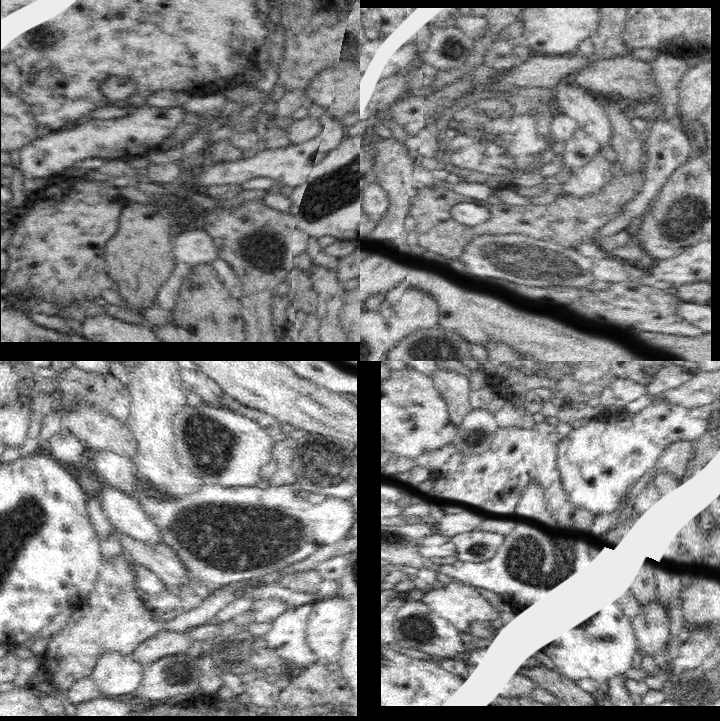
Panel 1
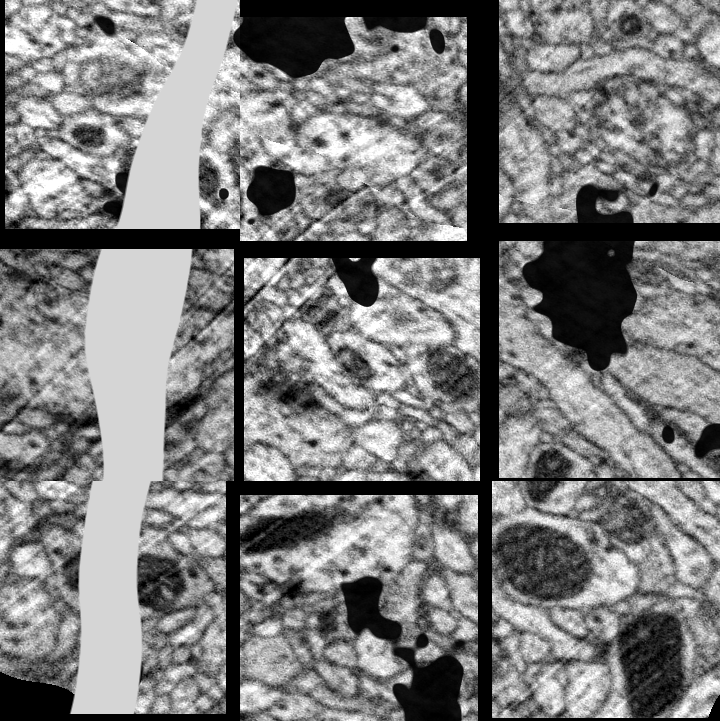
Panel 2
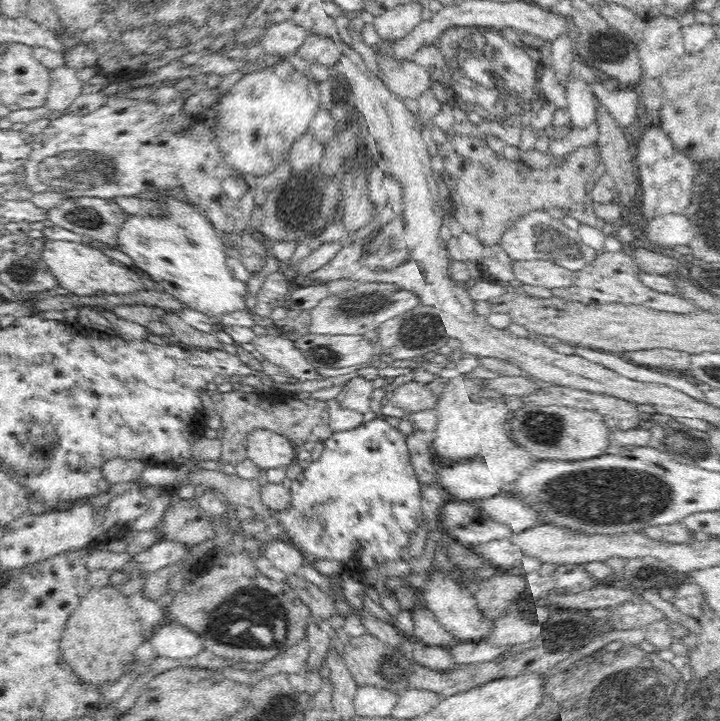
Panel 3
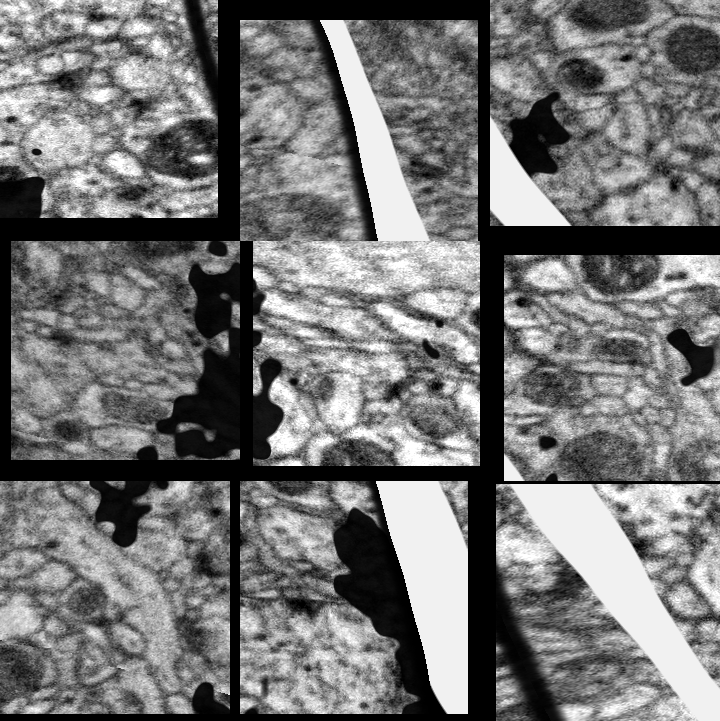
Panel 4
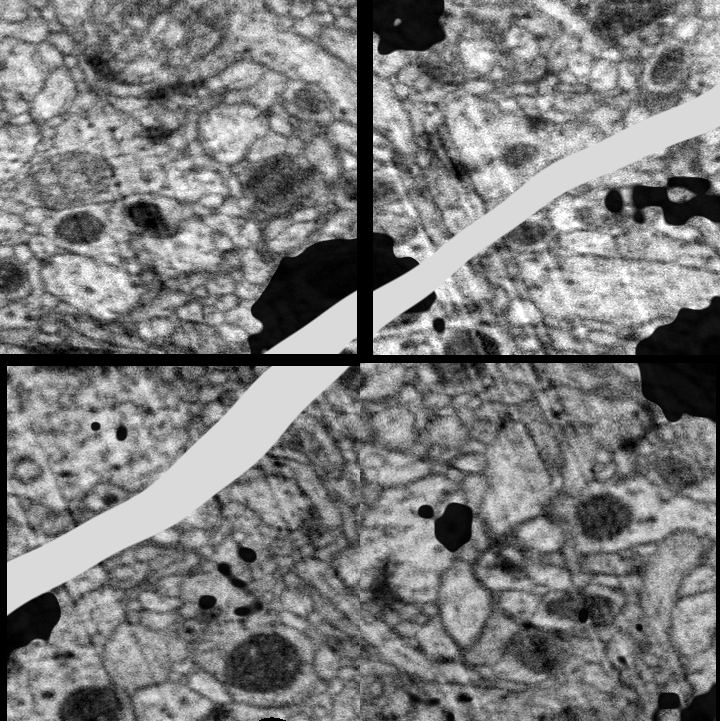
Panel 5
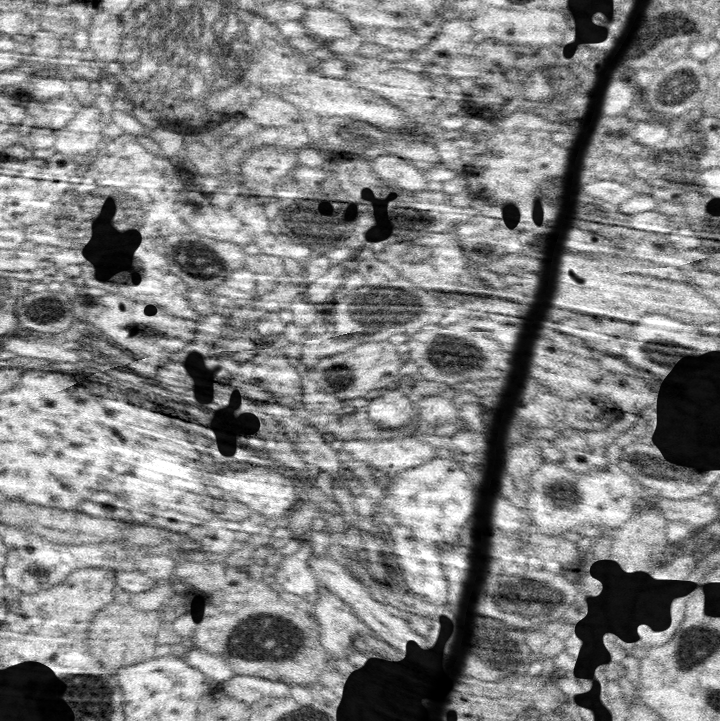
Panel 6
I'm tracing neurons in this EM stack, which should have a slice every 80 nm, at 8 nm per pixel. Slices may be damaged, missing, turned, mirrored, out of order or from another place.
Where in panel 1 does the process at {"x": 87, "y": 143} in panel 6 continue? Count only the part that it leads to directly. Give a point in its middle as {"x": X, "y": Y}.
{"x": 454, "y": 389}

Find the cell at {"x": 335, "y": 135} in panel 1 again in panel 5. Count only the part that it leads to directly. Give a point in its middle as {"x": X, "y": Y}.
{"x": 281, "y": 505}

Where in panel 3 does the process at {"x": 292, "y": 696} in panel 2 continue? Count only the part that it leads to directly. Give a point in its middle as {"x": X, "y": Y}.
{"x": 415, "y": 702}

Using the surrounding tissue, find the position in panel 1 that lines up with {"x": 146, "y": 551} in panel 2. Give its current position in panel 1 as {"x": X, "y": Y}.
{"x": 254, "y": 220}

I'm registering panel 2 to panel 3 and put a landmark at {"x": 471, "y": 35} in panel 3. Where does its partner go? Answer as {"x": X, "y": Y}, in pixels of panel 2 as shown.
{"x": 631, "y": 87}

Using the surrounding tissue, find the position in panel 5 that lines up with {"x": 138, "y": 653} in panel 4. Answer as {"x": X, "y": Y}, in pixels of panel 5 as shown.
{"x": 383, "y": 159}

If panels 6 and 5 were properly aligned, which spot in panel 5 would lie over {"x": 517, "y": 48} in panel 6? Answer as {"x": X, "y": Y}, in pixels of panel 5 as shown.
{"x": 466, "y": 11}

